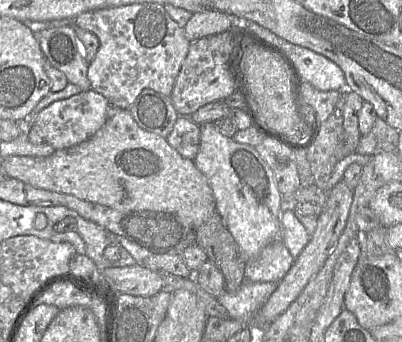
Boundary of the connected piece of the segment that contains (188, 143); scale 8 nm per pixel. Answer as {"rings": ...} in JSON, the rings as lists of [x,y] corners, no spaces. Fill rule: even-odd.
{"rings":[[[179,116],[166,141],[182,157],[193,161],[199,150],[200,126],[190,117]]]}

